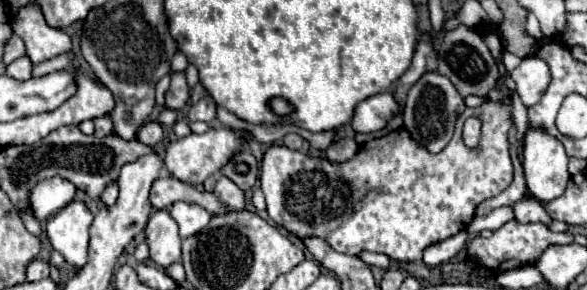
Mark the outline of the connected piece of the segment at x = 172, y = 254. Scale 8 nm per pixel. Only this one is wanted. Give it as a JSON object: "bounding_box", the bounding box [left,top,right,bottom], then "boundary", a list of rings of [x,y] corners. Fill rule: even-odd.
{"bounding_box":[145,209,181,267],"boundary":[[[165,209],[155,211],[145,227],[145,241],[149,245],[151,261],[159,267],[169,267],[181,261],[181,237],[177,223]]]}

